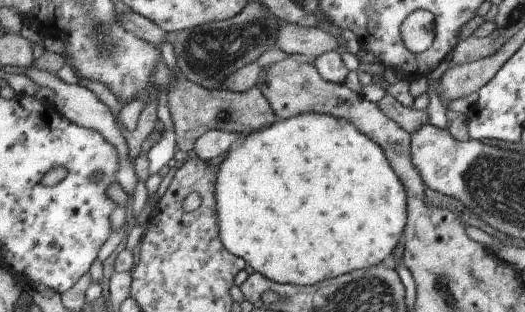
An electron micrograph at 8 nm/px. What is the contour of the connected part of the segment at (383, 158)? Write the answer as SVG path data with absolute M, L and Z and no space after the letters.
M302 114L280 120L269 128L243 137L242 146L232 149L222 163L217 179L217 200L221 221L221 236L226 247L237 256L242 256L256 272L263 273L281 284L313 286L356 269L380 266L391 261L392 253L405 237L409 225L409 193L405 183L390 163L388 153L374 138L366 135L356 124L328 114Z

